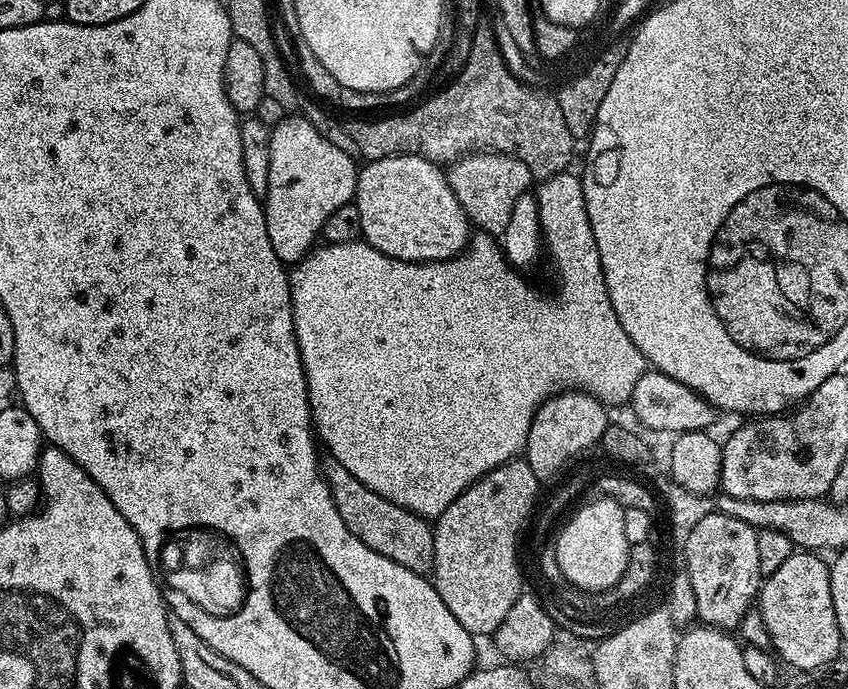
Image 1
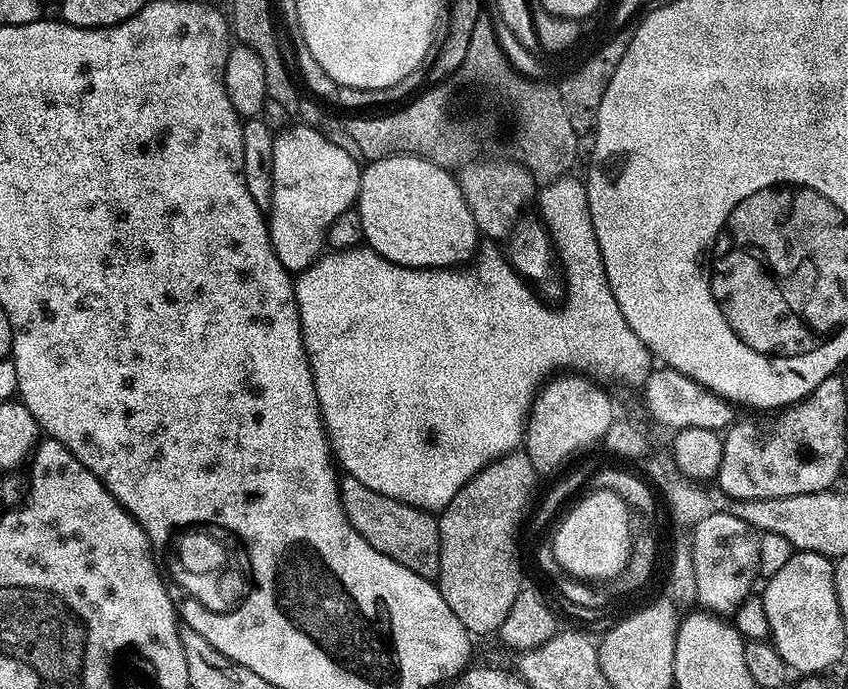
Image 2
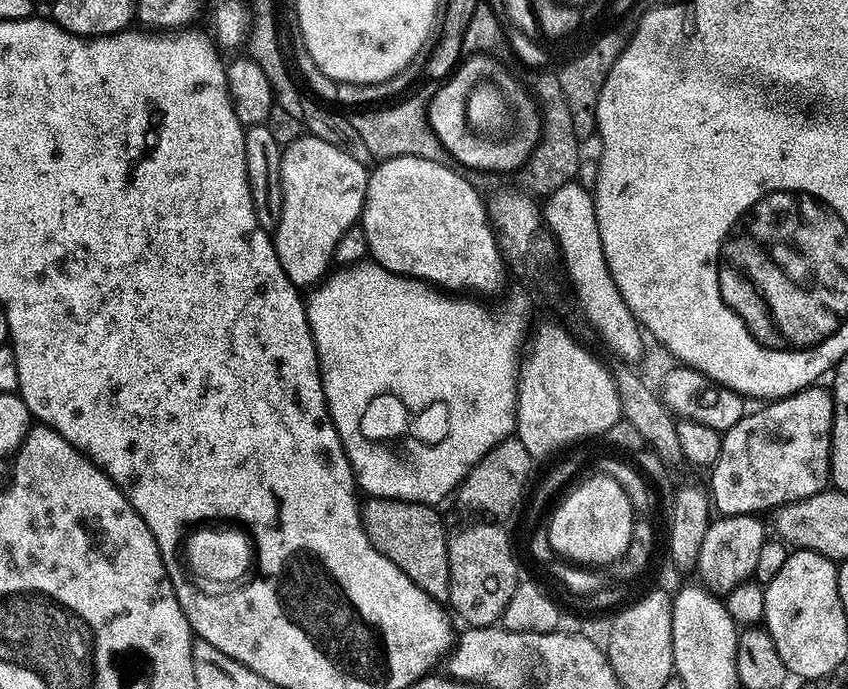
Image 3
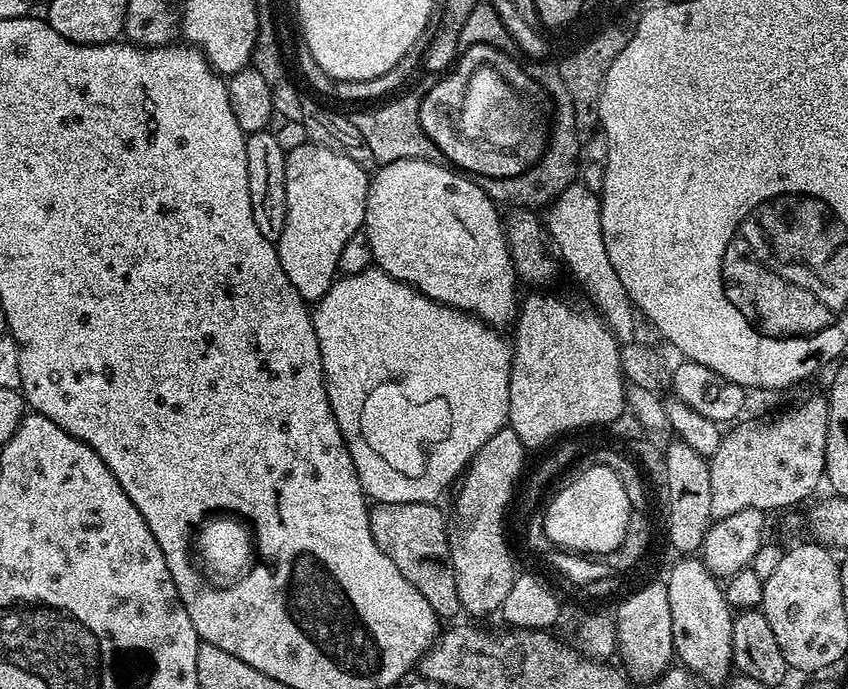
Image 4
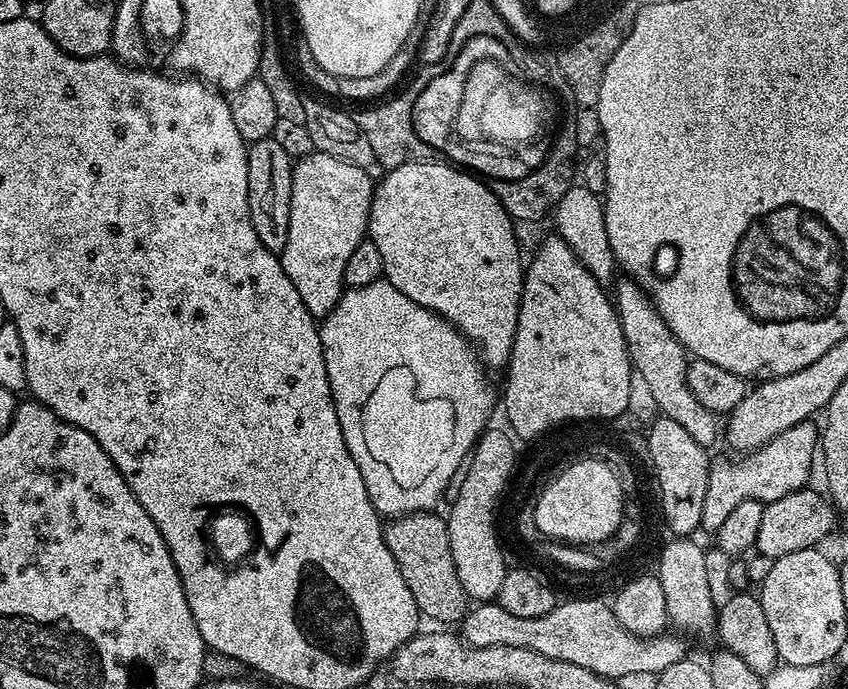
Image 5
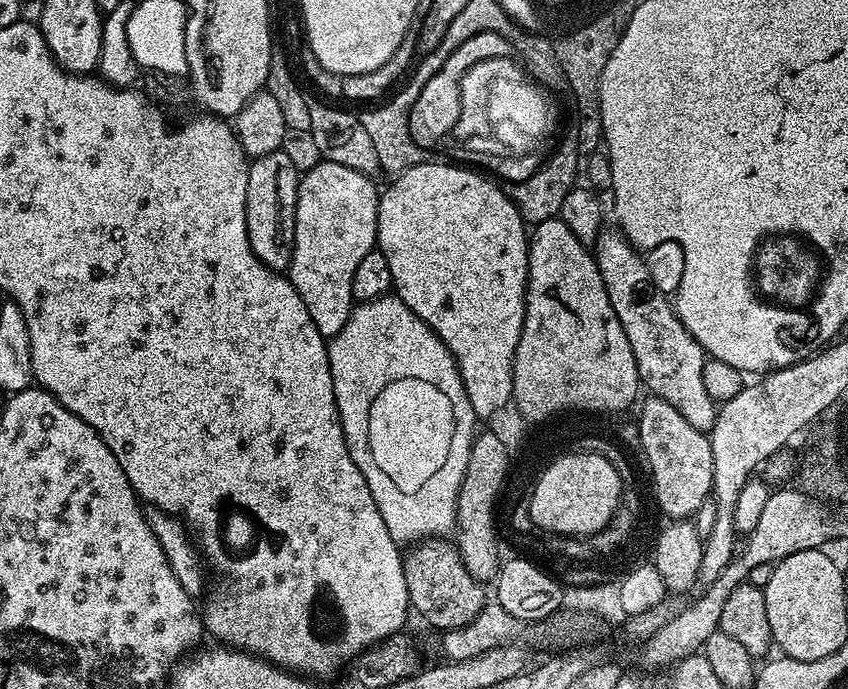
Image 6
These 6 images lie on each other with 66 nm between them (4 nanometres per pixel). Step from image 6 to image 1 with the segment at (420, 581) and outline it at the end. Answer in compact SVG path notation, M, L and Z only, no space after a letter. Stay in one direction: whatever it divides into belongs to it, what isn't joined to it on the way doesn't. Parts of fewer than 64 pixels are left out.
M328 458L323 461L322 475L328 483L330 494L334 498L334 506L338 514L342 514L342 522L359 538L370 550L390 558L390 562L398 562L398 566L406 566L406 570L416 572L427 577L434 566L434 534L433 525L427 519L386 498L382 494L374 494L342 462Z

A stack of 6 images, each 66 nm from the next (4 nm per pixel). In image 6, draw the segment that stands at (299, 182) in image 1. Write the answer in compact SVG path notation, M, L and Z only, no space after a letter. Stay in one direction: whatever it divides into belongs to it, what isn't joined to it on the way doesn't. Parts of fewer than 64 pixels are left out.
M326 159L300 178L292 260L286 275L302 302L306 302L314 326L326 338L336 336L346 326L354 307L354 270L368 251L376 247L380 198L378 188L372 184L375 183L358 170Z

